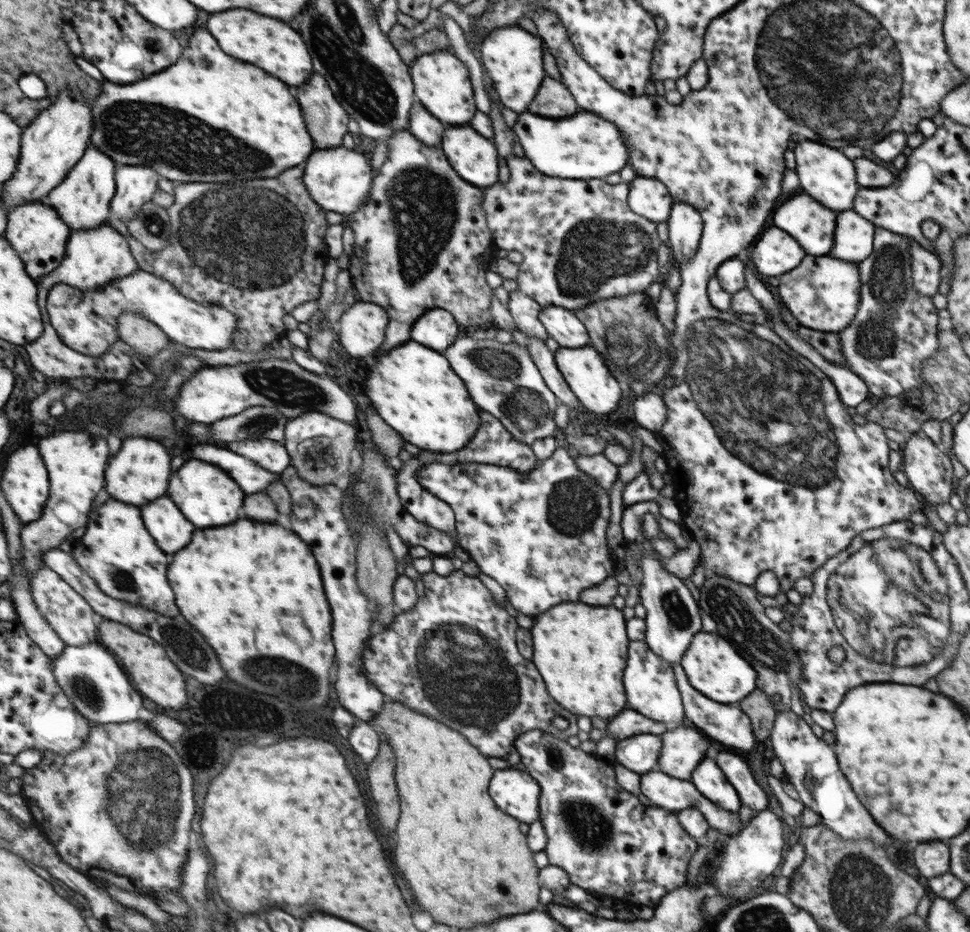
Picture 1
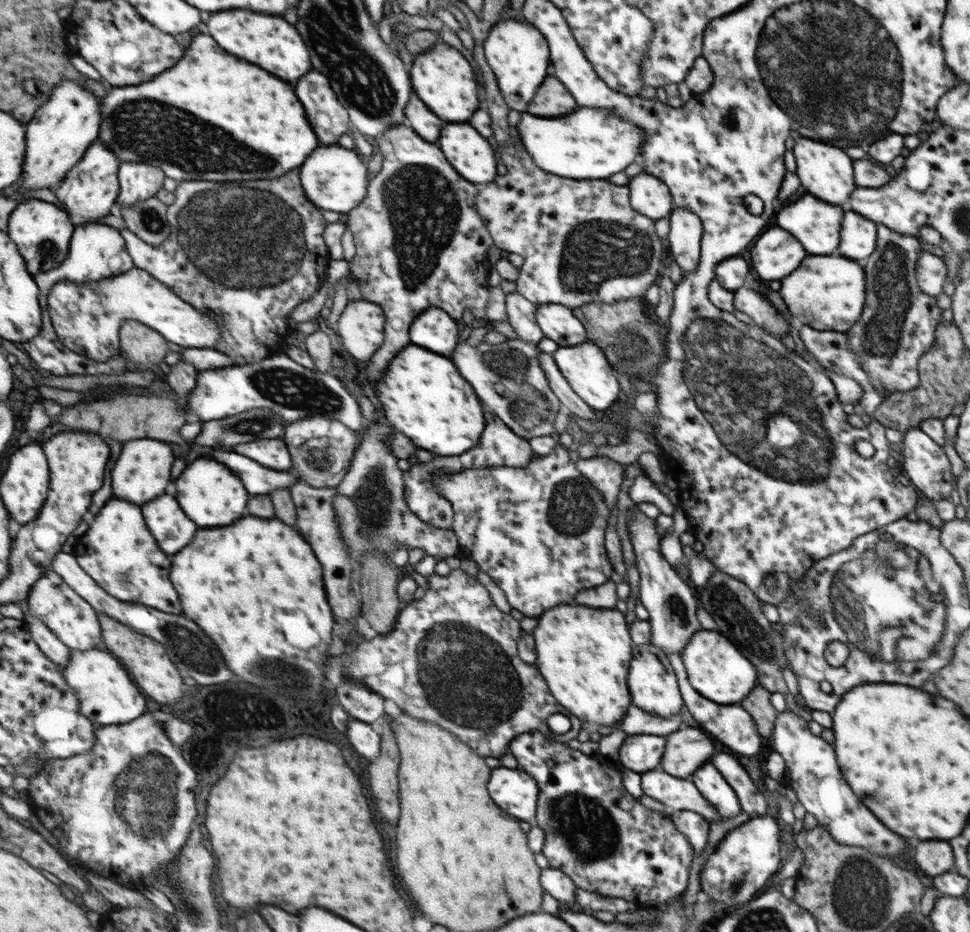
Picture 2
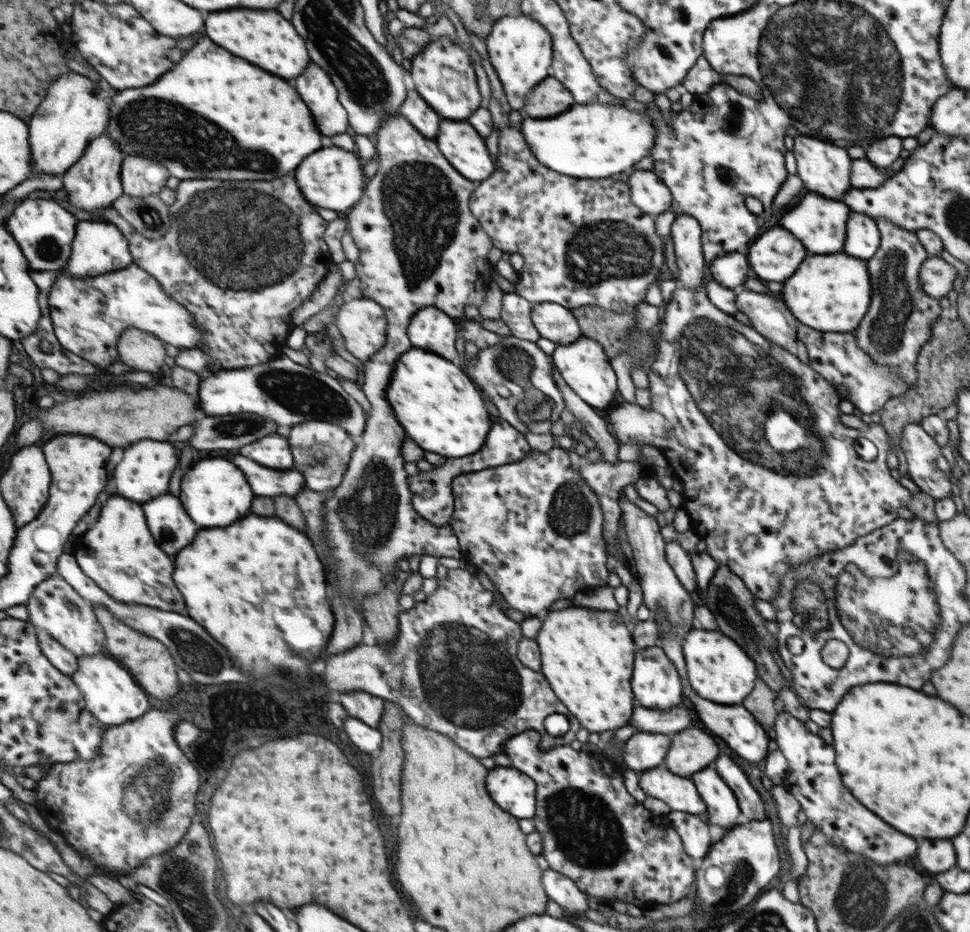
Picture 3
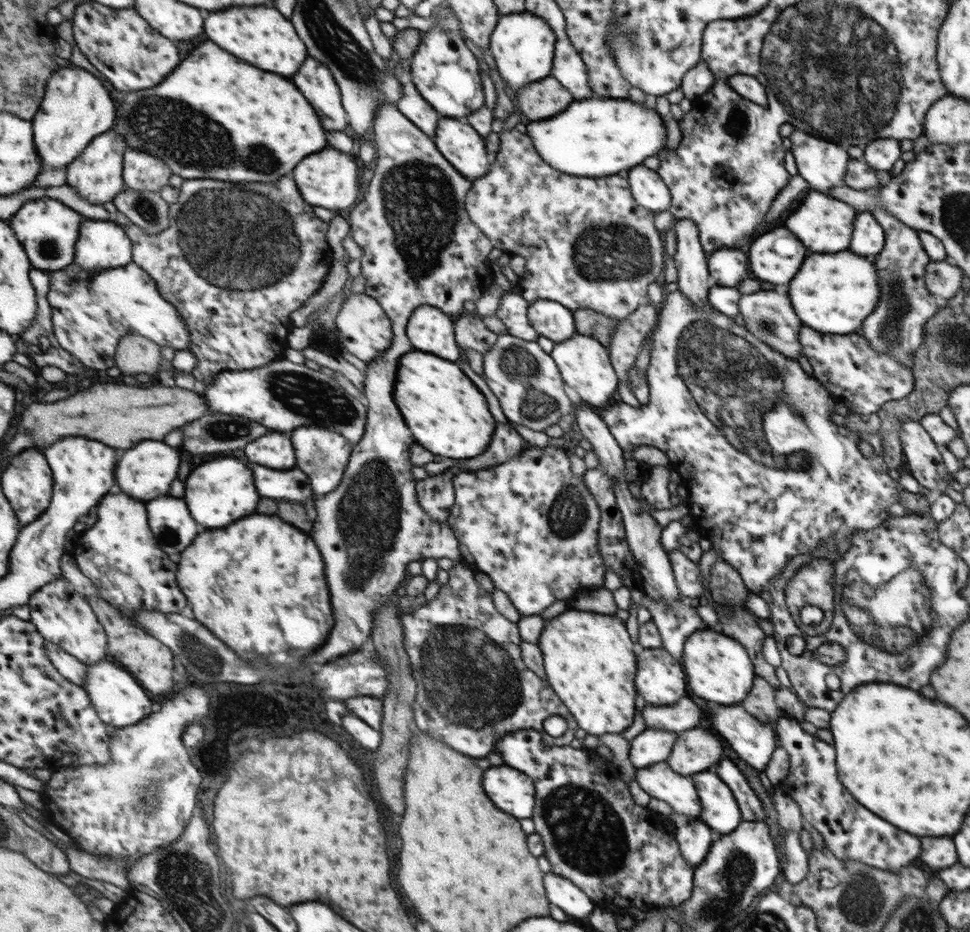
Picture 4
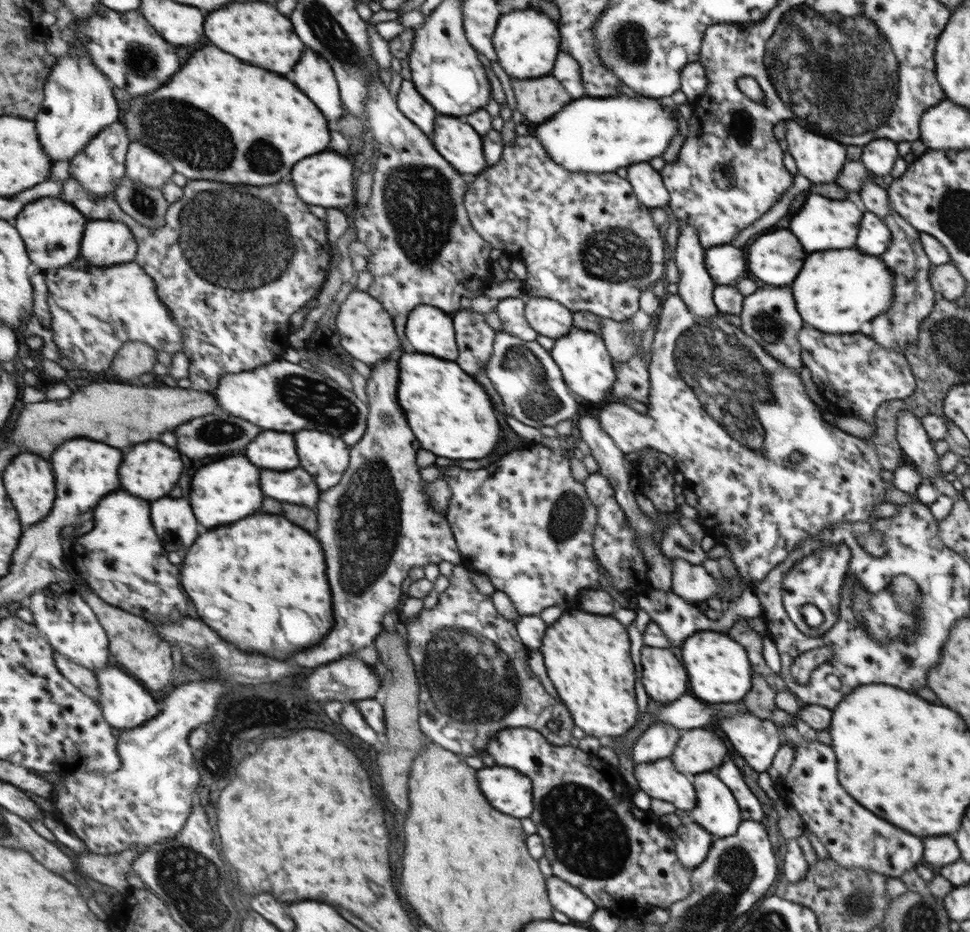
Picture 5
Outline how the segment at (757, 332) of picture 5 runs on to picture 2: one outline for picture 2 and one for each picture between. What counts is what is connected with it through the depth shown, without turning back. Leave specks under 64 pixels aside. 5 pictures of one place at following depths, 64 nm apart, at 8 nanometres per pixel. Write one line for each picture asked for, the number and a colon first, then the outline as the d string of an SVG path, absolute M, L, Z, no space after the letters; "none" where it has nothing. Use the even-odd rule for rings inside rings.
2: M743 286L737 292L733 292L733 308L737 312L747 314L753 320L753 324L763 328L763 332L769 338L781 342L785 336L789 336L787 320L767 300L761 300L753 290L745 290Z
3: M737 290L737 312L745 314L753 332L785 352L795 350L797 324L781 298Z
4: M759 290L753 294L745 294L741 296L739 302L739 314L743 316L743 324L747 328L749 334L753 334L759 342L763 342L763 346L769 346L773 352L779 352L781 356L795 360L801 354L801 346L799 346L799 320L789 304L787 294L779 294L775 290Z

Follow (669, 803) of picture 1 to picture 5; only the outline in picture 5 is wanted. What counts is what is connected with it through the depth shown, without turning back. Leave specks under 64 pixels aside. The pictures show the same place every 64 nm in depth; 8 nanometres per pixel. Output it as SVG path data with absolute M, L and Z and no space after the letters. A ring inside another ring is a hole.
M671 758L655 760L653 764L635 766L637 788L649 798L671 802L677 810L689 812L697 806L697 790L689 776L673 768Z

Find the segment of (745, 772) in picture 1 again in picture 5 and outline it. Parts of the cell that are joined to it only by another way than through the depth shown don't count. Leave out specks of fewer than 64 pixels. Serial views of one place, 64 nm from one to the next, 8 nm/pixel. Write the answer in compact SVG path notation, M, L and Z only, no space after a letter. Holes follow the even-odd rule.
M733 762L721 764L715 776L721 776L721 780L725 780L725 784L729 784L733 792L737 792L737 804L741 804L741 812L745 812L745 820L755 820L755 822L763 820L761 804L751 794L751 790L745 786L745 778L741 778L741 772L737 770Z

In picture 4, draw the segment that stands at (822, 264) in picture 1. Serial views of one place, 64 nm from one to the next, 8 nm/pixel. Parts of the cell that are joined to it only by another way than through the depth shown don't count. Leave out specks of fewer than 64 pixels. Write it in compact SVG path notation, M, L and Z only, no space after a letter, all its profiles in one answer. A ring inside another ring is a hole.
M851 250L833 254L809 254L797 280L789 284L791 306L805 326L821 334L849 336L863 326L863 320L877 308L879 288L873 258L859 256Z

